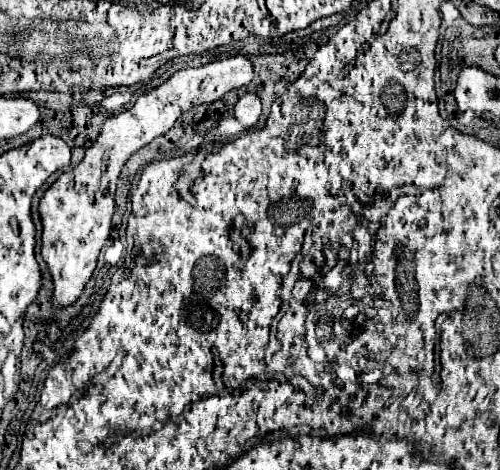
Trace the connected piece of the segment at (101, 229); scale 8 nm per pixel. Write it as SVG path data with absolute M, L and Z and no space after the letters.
M188 54L178 56L168 64L178 70L170 74L162 86L144 92L130 110L114 116L112 120L106 120L96 144L86 150L82 162L76 168L64 172L40 198L40 216L44 224L42 258L46 260L54 280L54 306L72 304L82 294L96 268L98 254L110 236L116 182L126 160L154 138L166 134L190 108L212 104L226 92L250 84L254 78L252 62L242 54L214 60L208 60L208 54Z

